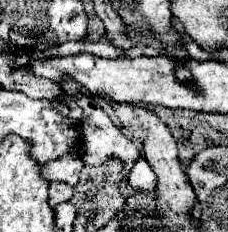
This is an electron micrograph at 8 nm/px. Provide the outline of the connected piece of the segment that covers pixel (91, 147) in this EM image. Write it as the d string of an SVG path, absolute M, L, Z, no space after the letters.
M79 93L79 95L75 95L75 103L83 109L83 117L81 117L81 125L83 125L83 151L81 151L81 157L83 157L85 165L95 165L95 161L99 161L99 163L101 163L101 161L107 161L107 159L113 155L117 161L123 163L123 171L121 171L123 179L121 179L121 183L119 183L121 195L123 195L125 199L137 195L137 189L133 189L133 187L129 185L129 173L131 173L133 165L137 163L137 159L141 157L141 153L139 153L135 141L129 139L127 133L123 133L119 127L113 125L111 117L93 101L93 97L89 97L89 95L85 95L85 93Z

